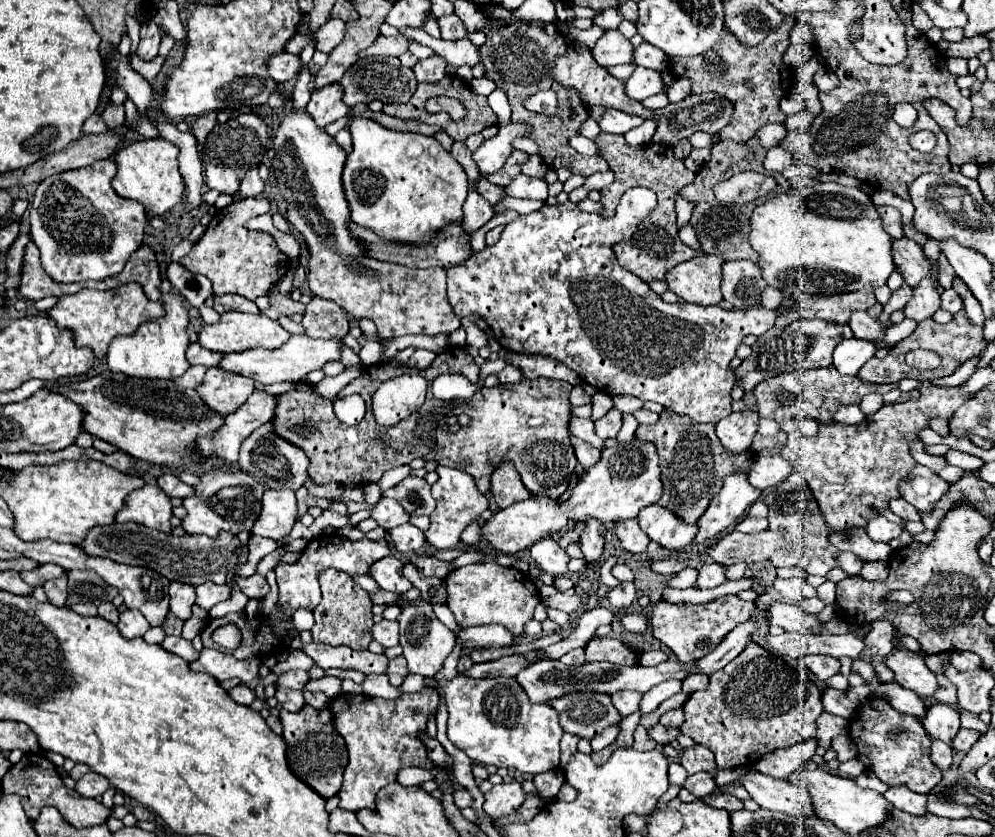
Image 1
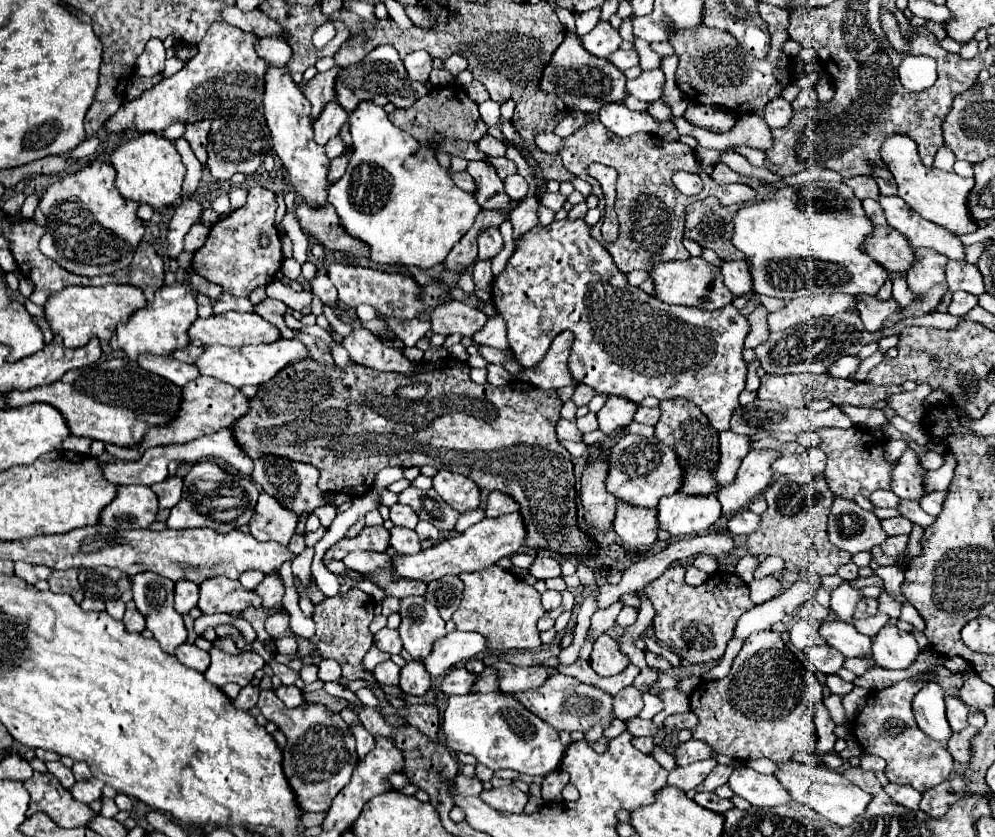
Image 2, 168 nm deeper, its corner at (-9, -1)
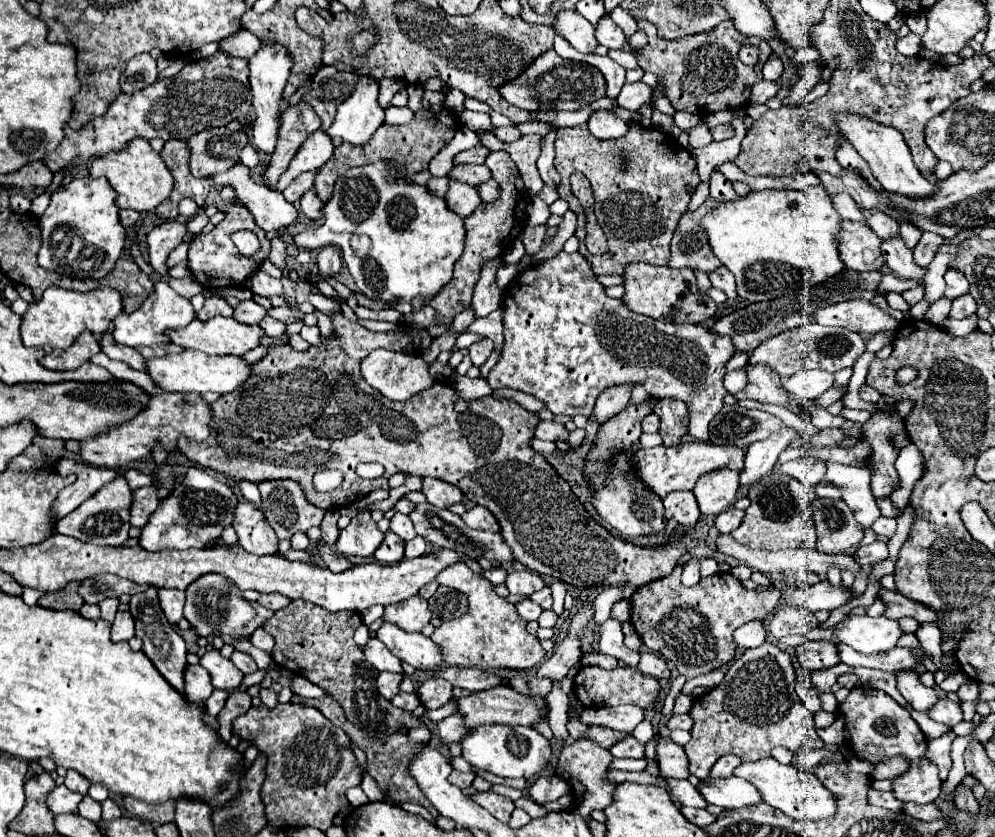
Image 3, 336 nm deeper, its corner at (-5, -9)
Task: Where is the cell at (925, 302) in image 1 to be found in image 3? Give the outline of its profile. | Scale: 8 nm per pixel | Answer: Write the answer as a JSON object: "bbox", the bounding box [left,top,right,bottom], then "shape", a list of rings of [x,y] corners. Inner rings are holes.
{"bbox":[882,238,928,284],"shape":[[[900,238],[882,242],[882,254],[886,258],[888,270],[892,270],[898,278],[916,280],[918,284],[924,284],[924,276],[926,276],[928,268],[916,264],[912,250]]]}

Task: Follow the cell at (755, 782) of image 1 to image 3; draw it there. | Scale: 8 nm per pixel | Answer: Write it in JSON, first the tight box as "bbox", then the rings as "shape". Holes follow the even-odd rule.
{"bbox":[698,776,762,810],"shape":[[[738,776],[702,782],[698,790],[708,800],[708,804],[716,804],[726,810],[758,806],[762,802],[762,794],[758,792],[758,788]]]}

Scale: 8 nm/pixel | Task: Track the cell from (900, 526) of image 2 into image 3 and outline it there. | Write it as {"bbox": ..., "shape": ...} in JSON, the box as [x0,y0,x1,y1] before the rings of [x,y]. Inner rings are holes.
{"bbox":[872,516,896,538],"shape":[[[880,516],[880,518],[872,524],[872,530],[874,530],[876,534],[882,534],[882,536],[886,536],[886,538],[892,538],[892,536],[896,534],[896,520],[894,520],[894,518],[884,518],[884,516]]]}

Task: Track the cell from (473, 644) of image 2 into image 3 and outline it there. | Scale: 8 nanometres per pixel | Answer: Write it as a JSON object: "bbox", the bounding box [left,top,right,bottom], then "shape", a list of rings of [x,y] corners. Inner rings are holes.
{"bbox":[376,622,444,672],"shape":[[[384,622],[382,628],[376,632],[376,638],[388,646],[388,650],[404,660],[406,664],[424,670],[424,672],[434,672],[444,664],[442,650],[436,642],[426,638],[424,634],[418,632],[404,632],[402,628]]]}

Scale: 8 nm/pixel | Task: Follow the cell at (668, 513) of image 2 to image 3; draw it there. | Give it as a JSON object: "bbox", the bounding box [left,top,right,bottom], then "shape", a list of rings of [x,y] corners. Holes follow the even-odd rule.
{"bbox":[664,492,702,528],"shape":[[[672,492],[664,500],[664,518],[676,520],[680,528],[692,528],[700,520],[702,512],[698,508],[696,496],[692,492]]]}

